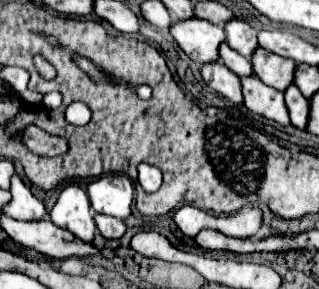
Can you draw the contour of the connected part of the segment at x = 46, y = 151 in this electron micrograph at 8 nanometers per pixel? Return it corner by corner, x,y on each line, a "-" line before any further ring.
26,125
20,133
20,139
32,153
42,155
42,157
56,157
56,155
62,155
68,151
66,139
50,135
36,125

